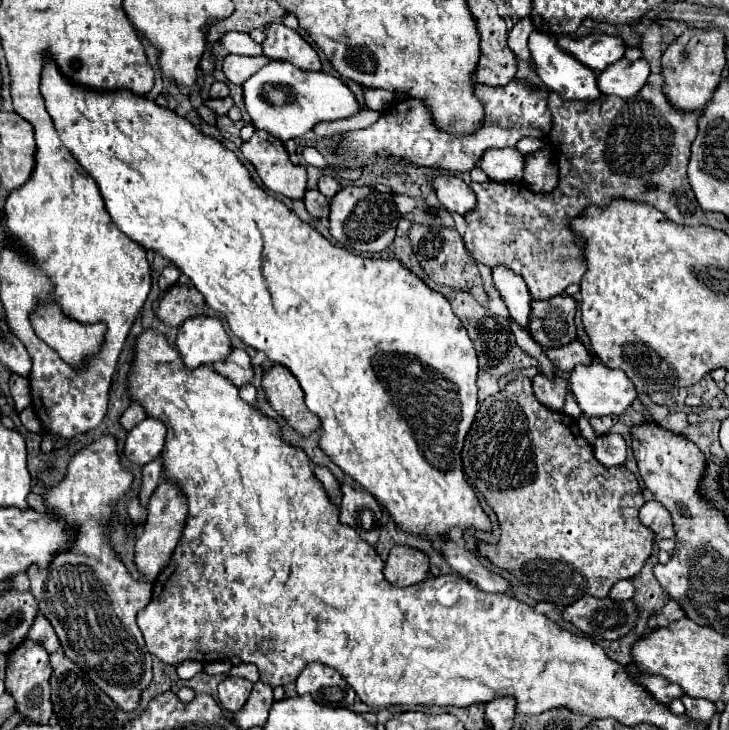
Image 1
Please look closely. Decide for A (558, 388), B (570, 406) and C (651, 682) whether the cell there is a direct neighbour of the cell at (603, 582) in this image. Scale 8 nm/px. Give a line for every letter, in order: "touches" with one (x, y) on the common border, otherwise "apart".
A: touches (540, 401)
B: touches (569, 415)
C: apart

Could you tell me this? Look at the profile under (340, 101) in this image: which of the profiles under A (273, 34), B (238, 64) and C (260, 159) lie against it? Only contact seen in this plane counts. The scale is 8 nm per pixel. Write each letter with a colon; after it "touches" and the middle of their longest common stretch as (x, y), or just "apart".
A: touches (297, 66)
B: touches (256, 71)
C: touches (270, 134)

